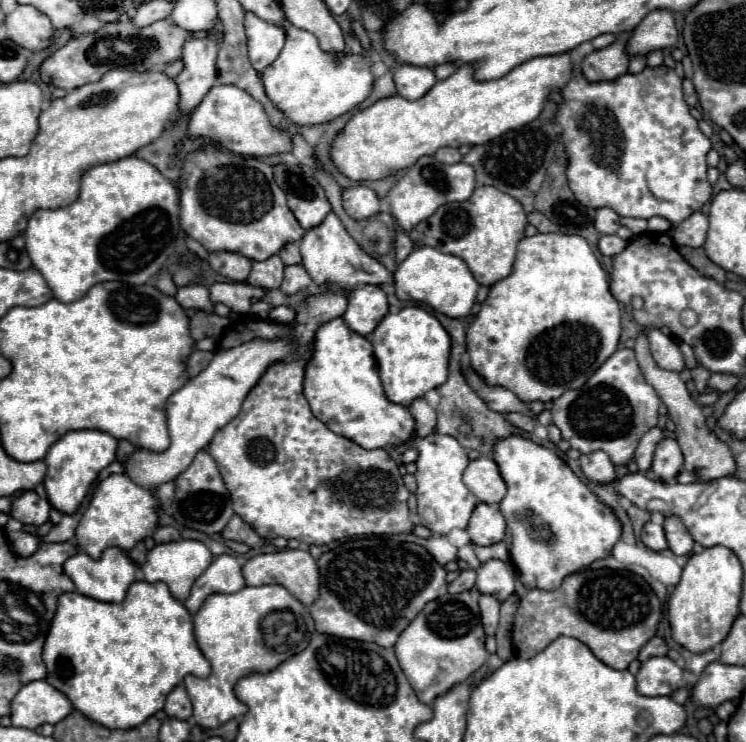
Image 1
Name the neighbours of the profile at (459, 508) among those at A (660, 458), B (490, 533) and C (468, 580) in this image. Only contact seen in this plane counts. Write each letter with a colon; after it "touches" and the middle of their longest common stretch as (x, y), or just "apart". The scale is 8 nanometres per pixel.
A: apart
B: touches (471, 513)
C: apart

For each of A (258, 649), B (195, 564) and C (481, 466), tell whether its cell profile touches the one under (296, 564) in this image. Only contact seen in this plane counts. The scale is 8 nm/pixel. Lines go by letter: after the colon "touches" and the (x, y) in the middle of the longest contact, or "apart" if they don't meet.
A: touches (281, 586)
B: apart
C: apart

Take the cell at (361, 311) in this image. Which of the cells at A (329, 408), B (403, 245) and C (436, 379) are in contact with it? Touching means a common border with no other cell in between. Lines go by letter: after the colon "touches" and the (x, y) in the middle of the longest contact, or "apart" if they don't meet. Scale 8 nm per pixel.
A: touches (353, 330)
B: apart
C: touches (379, 323)

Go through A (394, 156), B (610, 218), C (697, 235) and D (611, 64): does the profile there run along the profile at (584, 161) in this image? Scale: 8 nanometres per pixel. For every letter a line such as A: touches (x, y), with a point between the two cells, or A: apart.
A: touches (569, 77)
B: touches (610, 208)
C: touches (687, 217)
D: touches (597, 80)

